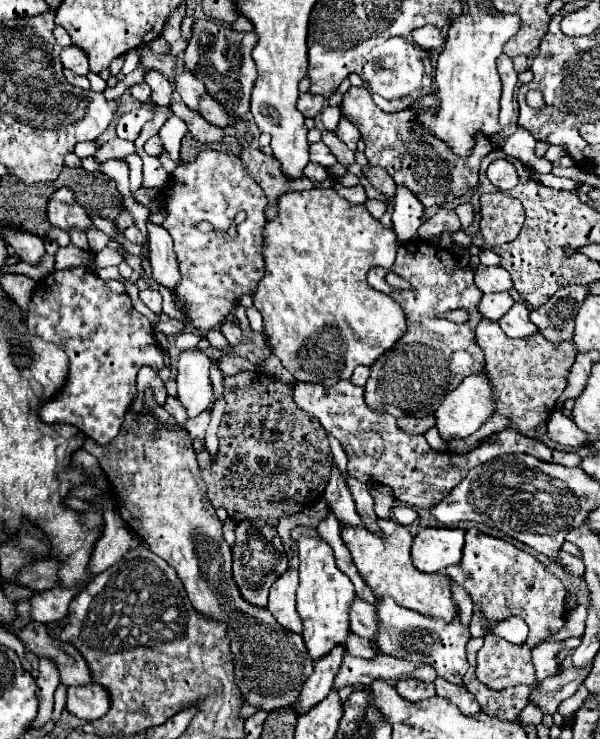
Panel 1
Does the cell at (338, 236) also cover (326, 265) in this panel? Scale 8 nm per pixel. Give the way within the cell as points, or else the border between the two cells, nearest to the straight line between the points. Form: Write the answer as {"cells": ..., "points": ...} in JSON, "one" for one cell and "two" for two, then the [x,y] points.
{"cells":"one","points":[[338,253]]}

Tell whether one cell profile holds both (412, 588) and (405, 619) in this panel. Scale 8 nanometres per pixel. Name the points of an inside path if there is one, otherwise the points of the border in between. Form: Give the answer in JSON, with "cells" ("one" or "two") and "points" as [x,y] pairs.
{"cells":"two","points":[[377,599],[389,596],[394,599],[396,604],[404,608],[422,613],[424,616],[434,617],[436,620],[445,620],[447,623],[459,615]]}

